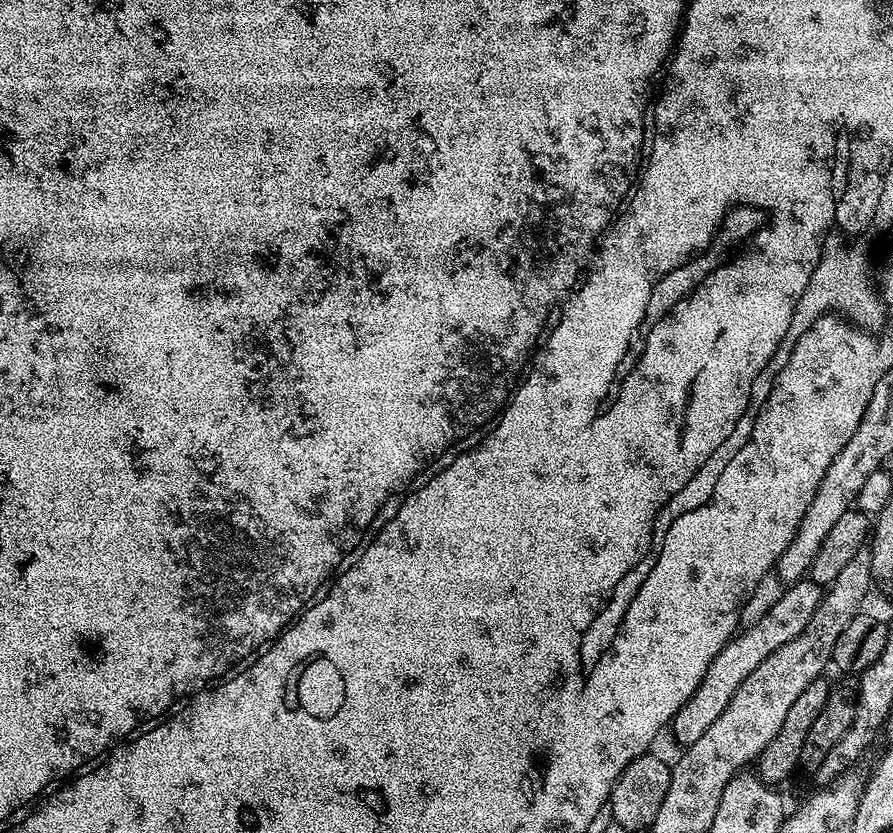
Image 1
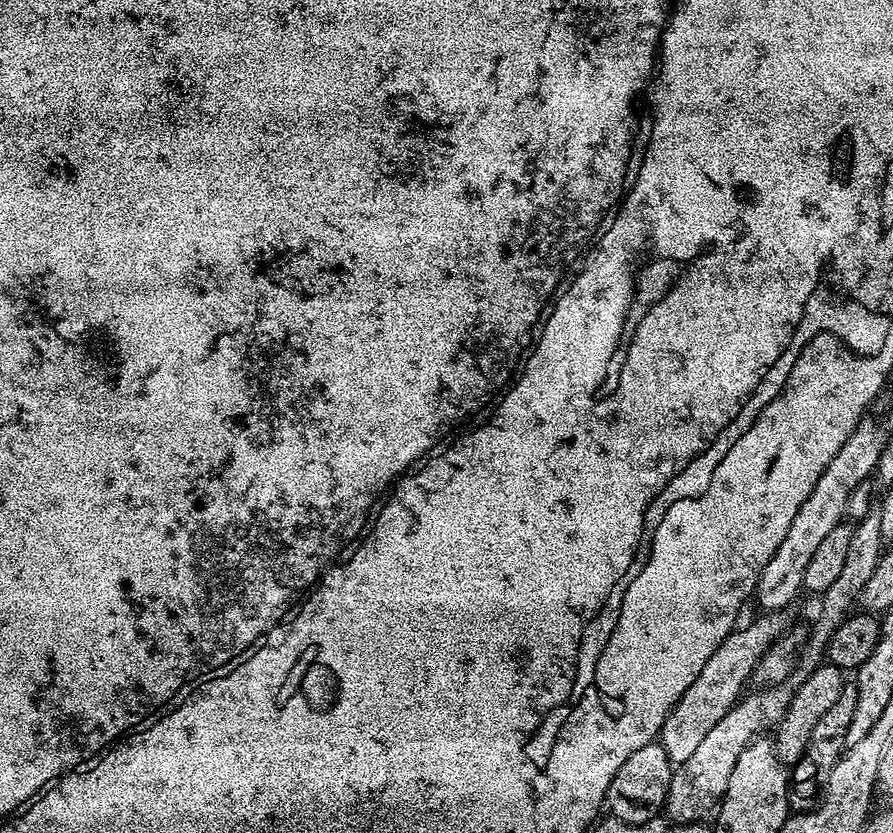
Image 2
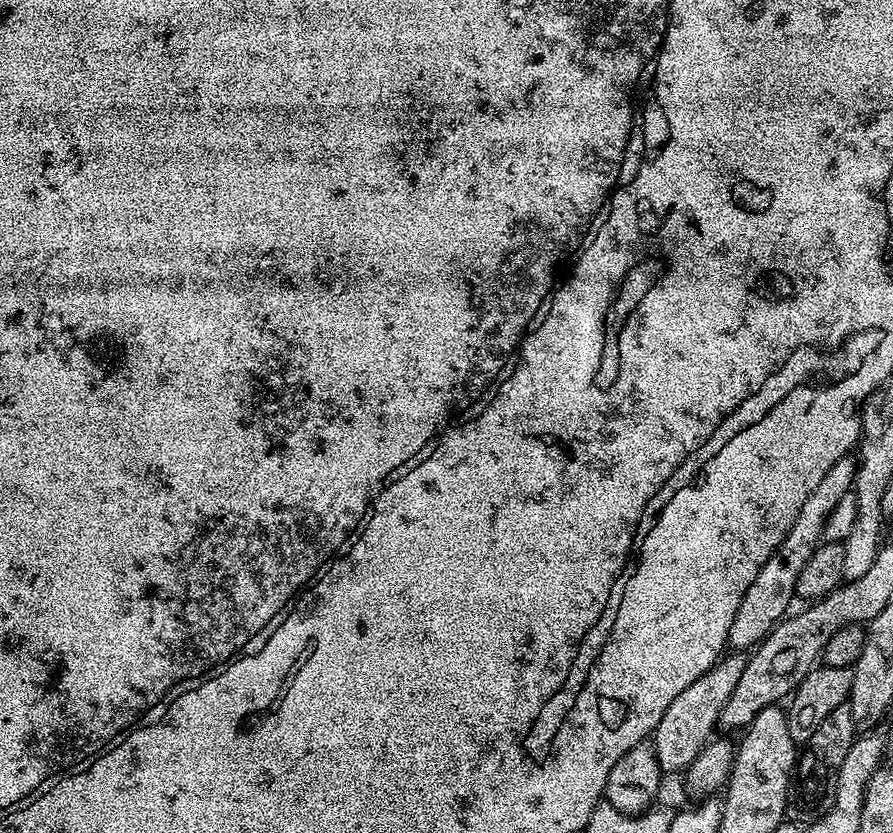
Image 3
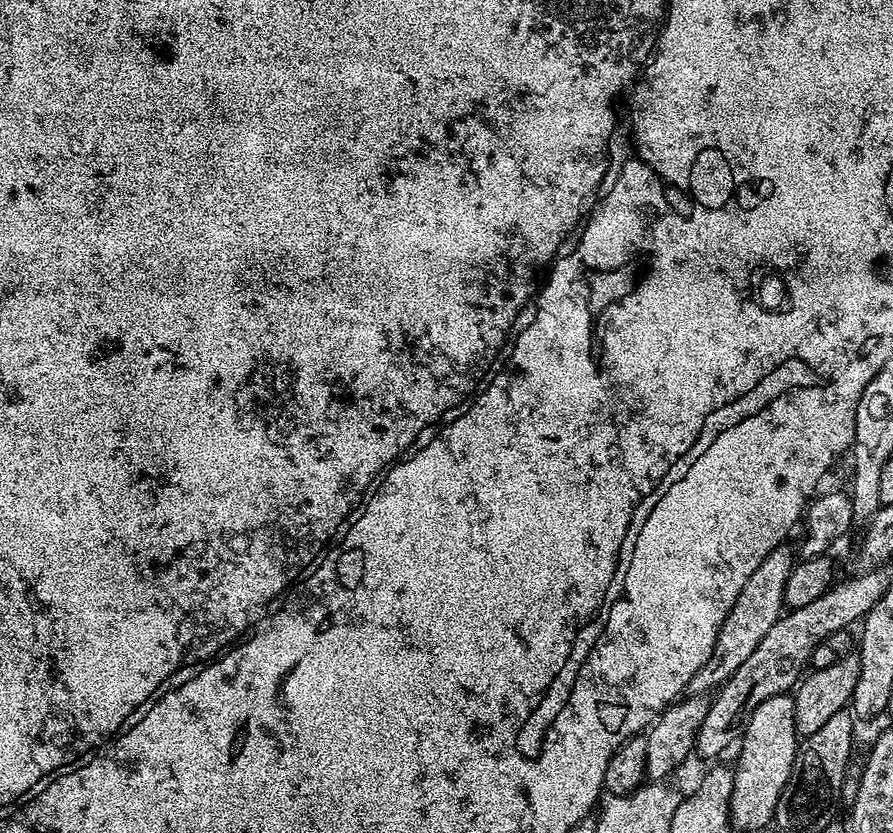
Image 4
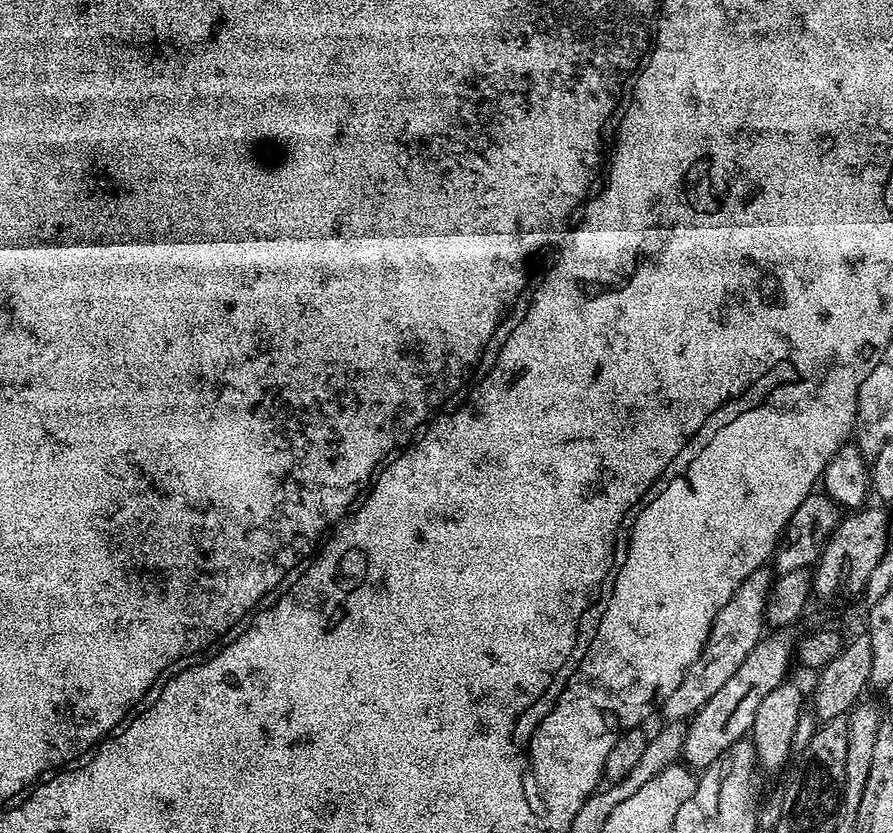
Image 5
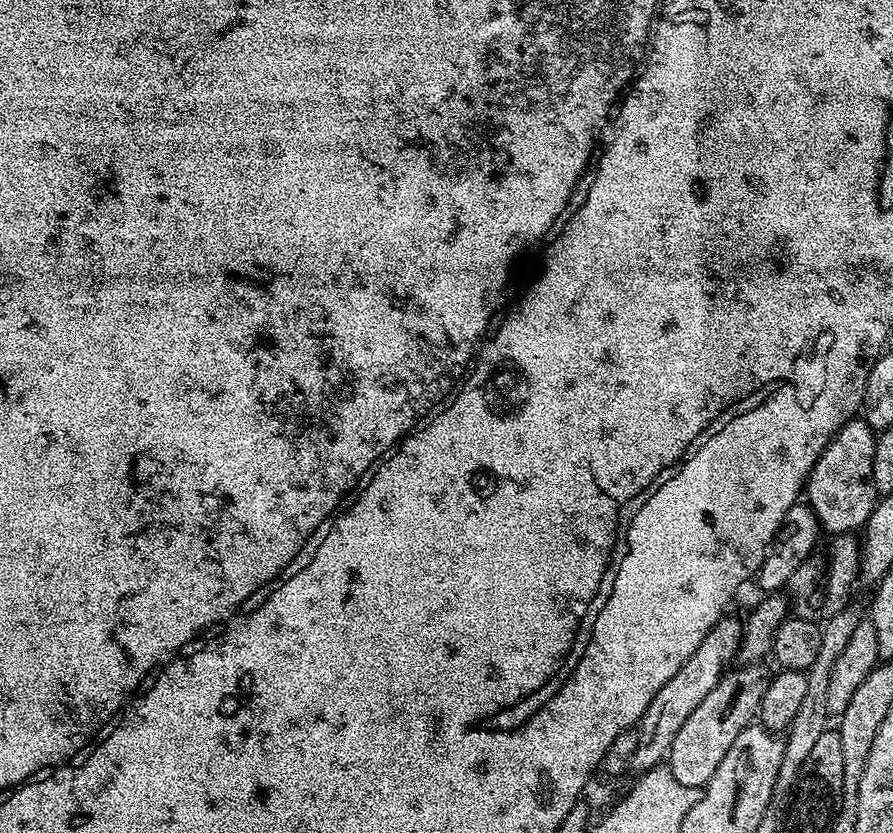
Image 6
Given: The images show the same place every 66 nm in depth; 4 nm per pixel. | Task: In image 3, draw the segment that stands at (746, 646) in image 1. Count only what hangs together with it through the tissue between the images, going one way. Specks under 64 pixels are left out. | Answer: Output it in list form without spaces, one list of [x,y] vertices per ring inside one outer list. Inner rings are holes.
[[[740,650],[725,655],[717,660],[709,672],[702,674],[698,682],[690,682],[690,686],[686,686],[686,690],[682,690],[682,694],[678,694],[678,698],[670,702],[666,714],[662,714],[662,722],[658,722],[650,740],[656,752],[661,773],[683,773],[692,765],[694,758],[702,751],[704,745],[709,743],[713,735],[711,732],[717,731],[722,706],[730,702],[730,694],[734,694],[734,686],[738,686],[738,678],[742,678],[745,659],[745,653]]]

